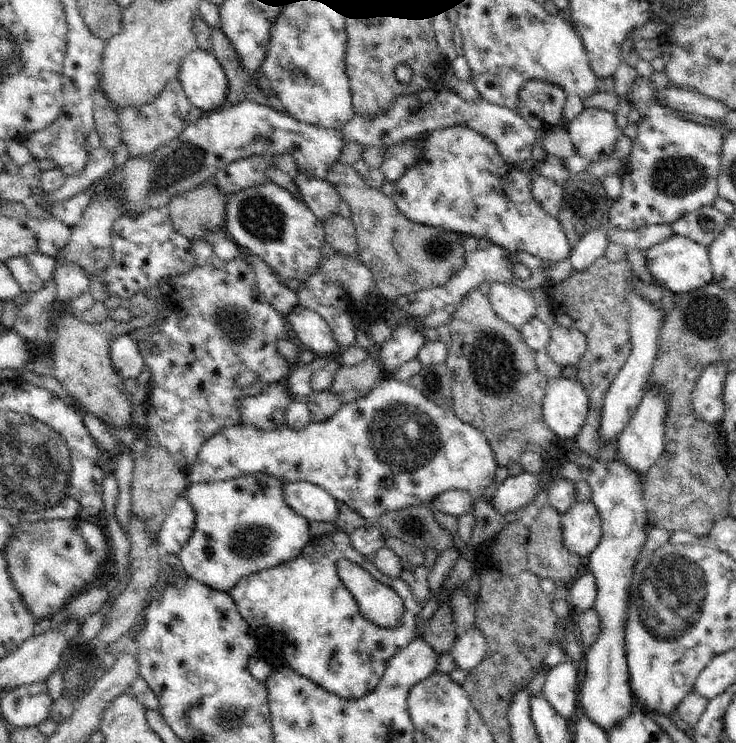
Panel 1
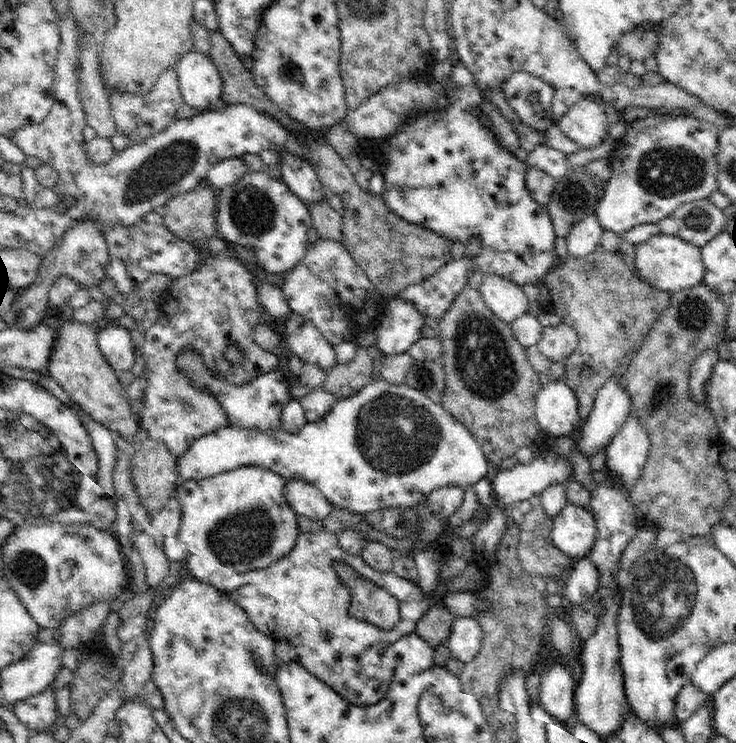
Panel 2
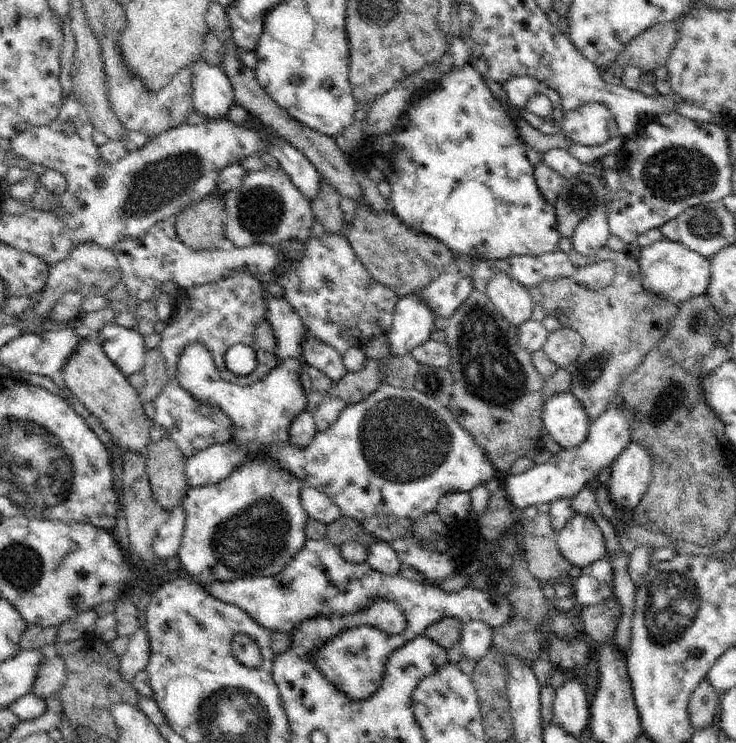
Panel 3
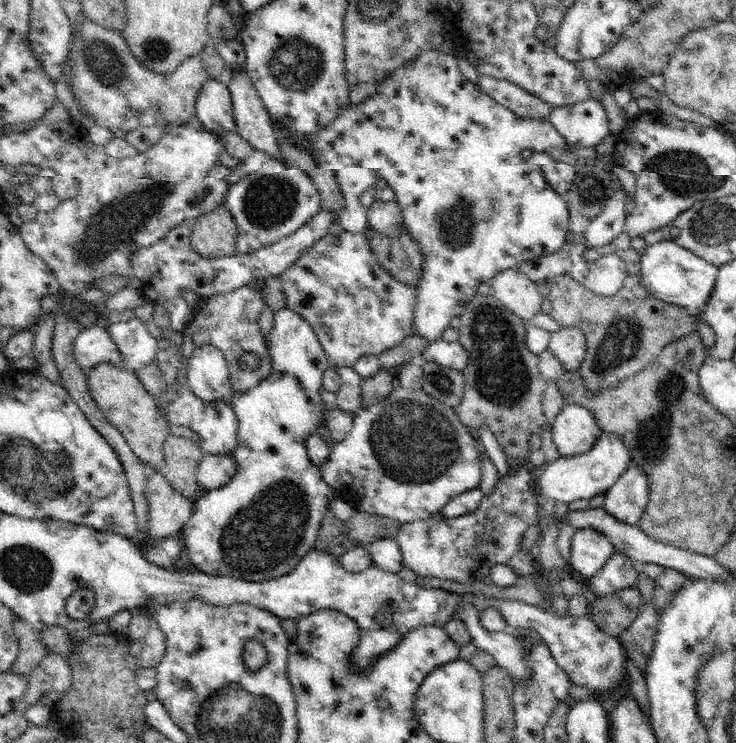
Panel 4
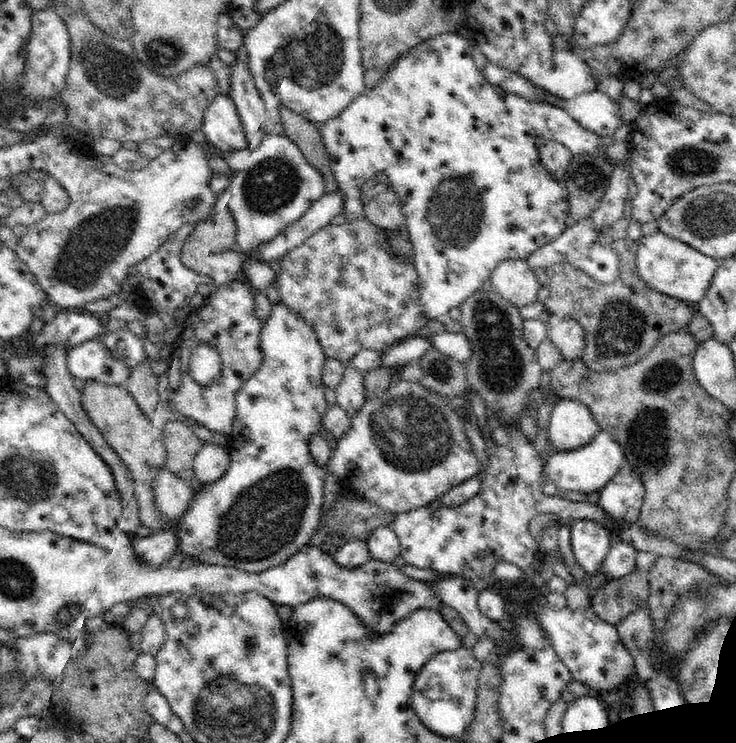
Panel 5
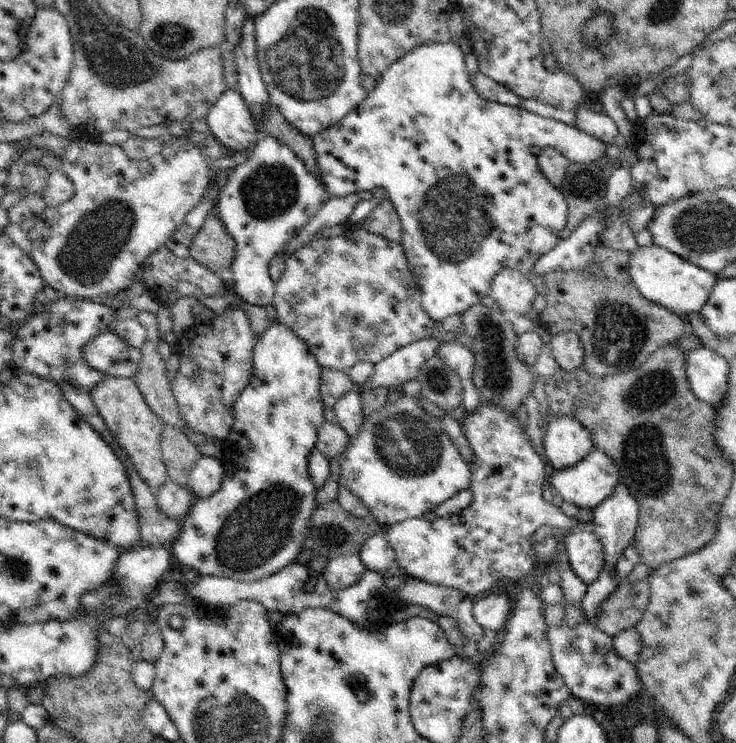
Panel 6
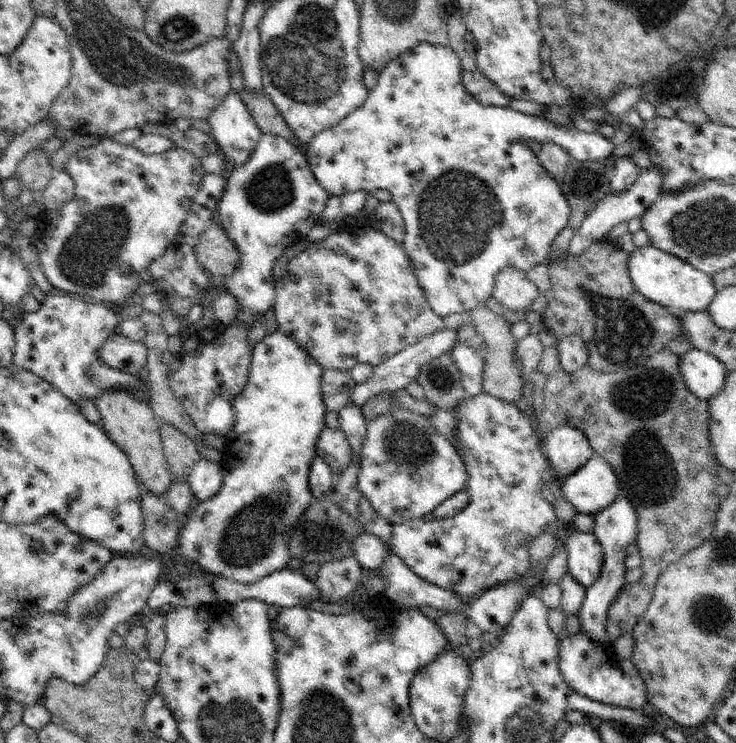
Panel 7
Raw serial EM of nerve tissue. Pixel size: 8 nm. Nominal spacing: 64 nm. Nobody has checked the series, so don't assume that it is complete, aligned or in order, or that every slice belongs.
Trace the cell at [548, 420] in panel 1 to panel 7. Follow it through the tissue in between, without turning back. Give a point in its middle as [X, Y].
[568, 450]

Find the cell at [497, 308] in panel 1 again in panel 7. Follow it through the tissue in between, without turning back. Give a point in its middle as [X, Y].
[513, 290]

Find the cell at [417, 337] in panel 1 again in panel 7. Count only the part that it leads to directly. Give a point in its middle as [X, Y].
[473, 198]

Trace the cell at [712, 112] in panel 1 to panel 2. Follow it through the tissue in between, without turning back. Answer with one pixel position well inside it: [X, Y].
[499, 32]

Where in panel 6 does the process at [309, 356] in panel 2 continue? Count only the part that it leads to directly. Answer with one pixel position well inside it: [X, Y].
[348, 412]

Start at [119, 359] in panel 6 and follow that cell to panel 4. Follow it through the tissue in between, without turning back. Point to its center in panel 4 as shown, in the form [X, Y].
[94, 346]

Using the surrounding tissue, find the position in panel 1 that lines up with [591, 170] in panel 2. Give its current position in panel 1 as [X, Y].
[599, 175]

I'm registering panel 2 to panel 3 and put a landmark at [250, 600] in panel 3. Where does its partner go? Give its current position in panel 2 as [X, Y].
[258, 605]

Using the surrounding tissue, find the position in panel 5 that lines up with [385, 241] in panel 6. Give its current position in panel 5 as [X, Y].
[390, 231]

